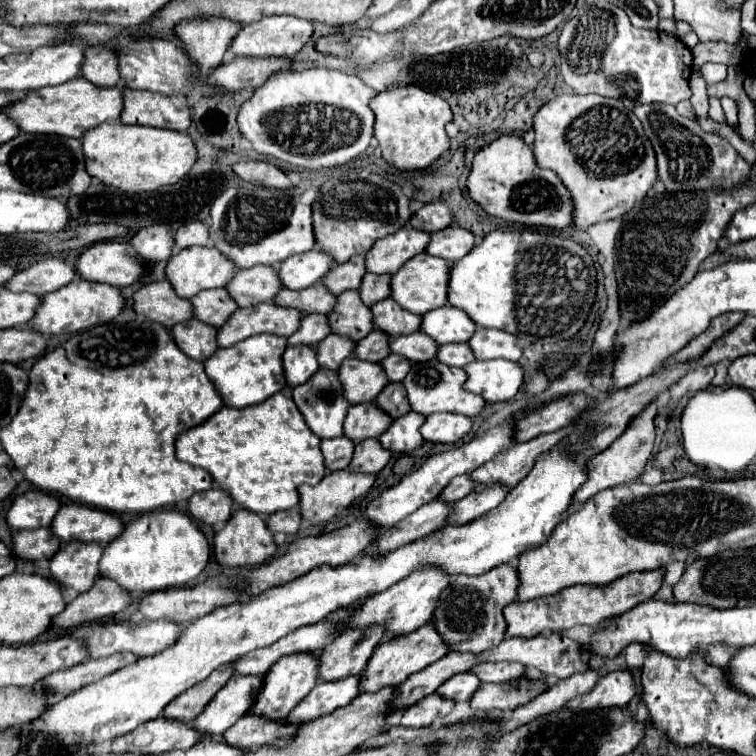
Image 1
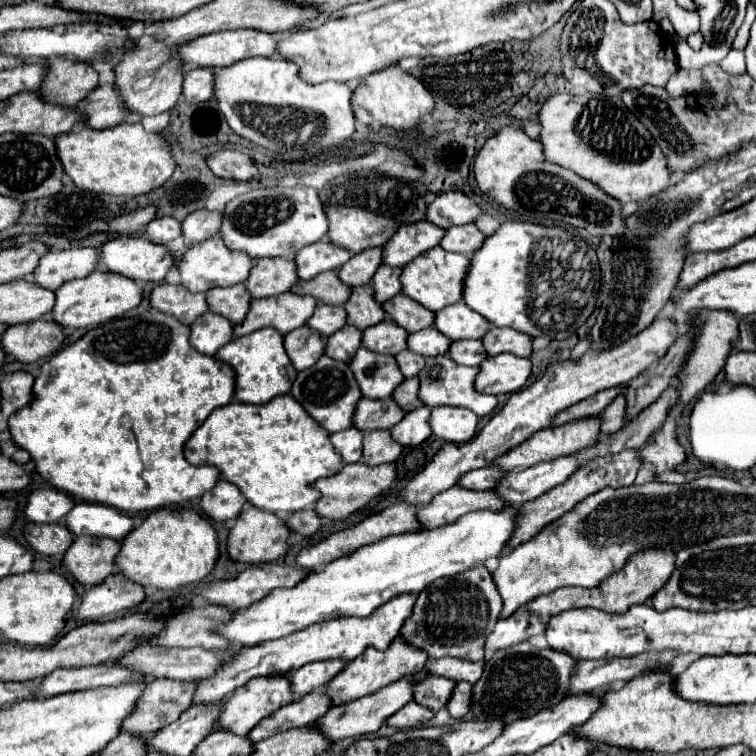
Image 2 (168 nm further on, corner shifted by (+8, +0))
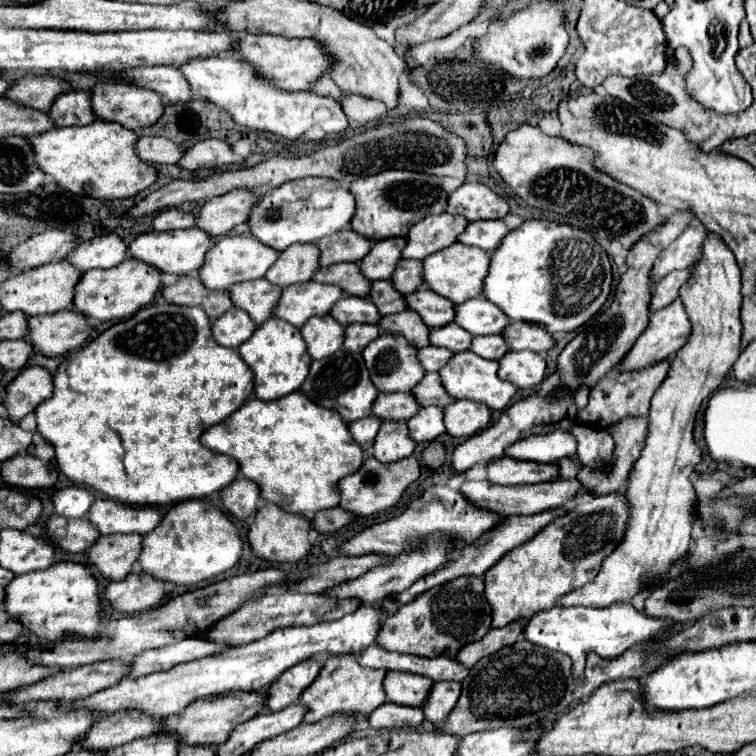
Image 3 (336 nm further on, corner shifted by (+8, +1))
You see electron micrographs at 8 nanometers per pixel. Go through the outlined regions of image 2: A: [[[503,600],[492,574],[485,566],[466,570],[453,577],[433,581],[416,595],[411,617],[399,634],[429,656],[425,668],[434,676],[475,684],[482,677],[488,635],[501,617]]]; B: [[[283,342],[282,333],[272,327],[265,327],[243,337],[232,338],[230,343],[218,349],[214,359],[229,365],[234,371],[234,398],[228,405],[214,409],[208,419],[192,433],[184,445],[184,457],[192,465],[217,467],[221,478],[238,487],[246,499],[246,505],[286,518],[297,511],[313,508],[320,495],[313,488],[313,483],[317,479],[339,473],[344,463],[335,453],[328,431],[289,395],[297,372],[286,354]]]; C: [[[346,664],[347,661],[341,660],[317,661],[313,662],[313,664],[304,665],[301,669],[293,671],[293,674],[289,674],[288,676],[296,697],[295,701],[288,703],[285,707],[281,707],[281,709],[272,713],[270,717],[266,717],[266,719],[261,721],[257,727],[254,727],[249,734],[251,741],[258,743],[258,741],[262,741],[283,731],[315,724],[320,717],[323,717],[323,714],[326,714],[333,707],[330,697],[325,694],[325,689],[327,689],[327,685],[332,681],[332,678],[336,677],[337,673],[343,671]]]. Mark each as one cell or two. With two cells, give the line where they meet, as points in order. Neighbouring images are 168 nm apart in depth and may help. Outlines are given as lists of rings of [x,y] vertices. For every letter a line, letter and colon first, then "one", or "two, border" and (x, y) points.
A: two, border (428, 658), (454, 656), (458, 659), (481, 661)
B: two, border (288, 394), (276, 395), (260, 404), (233, 401)
C: two, border (324, 692), (313, 691), (296, 697)

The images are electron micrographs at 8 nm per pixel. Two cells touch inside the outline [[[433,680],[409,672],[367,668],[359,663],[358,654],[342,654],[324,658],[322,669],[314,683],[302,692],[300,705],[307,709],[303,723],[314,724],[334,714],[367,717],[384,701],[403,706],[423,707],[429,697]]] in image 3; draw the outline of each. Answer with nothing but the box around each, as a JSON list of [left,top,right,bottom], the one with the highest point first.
[[300,654,387,724],[383,671,433,707]]

